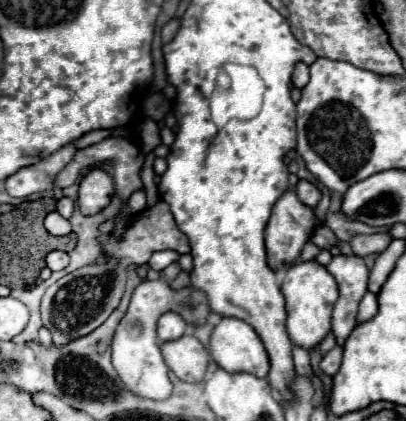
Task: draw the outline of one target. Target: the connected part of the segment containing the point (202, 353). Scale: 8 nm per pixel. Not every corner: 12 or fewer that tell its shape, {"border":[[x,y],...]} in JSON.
{"border":[[194,335],[160,343],[166,365],[188,383],[206,377],[210,353]]}

